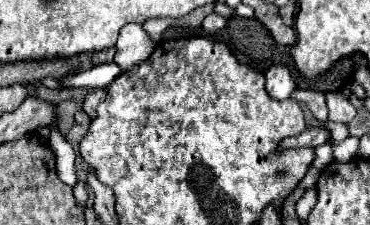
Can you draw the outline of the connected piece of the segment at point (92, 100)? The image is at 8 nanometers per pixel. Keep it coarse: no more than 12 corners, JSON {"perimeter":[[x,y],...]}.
{"perimeter":[[92,90],[84,98],[88,116],[94,120],[98,104],[104,100],[106,90]]}

